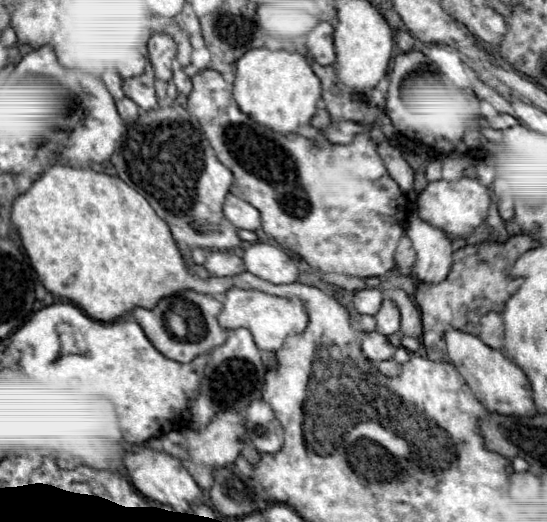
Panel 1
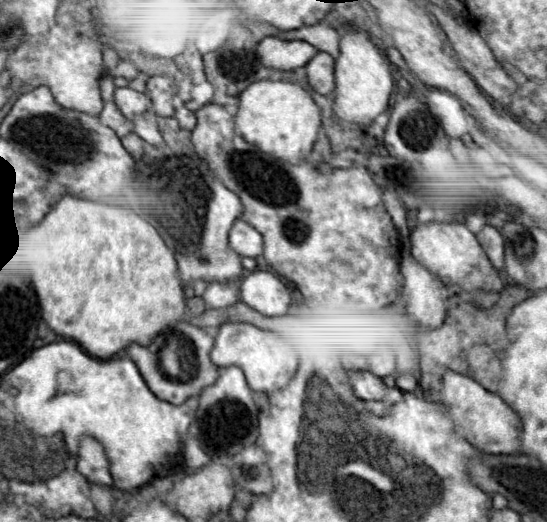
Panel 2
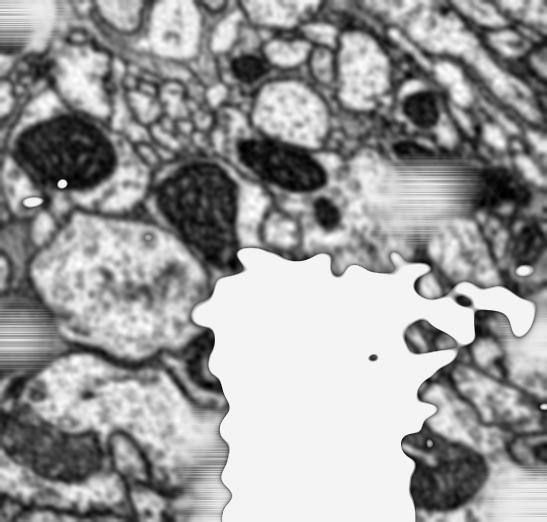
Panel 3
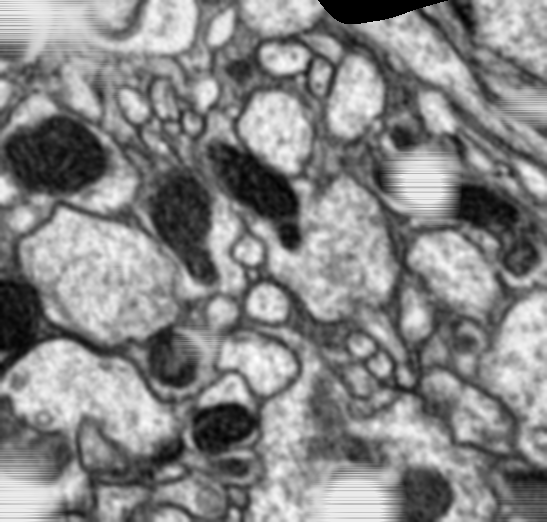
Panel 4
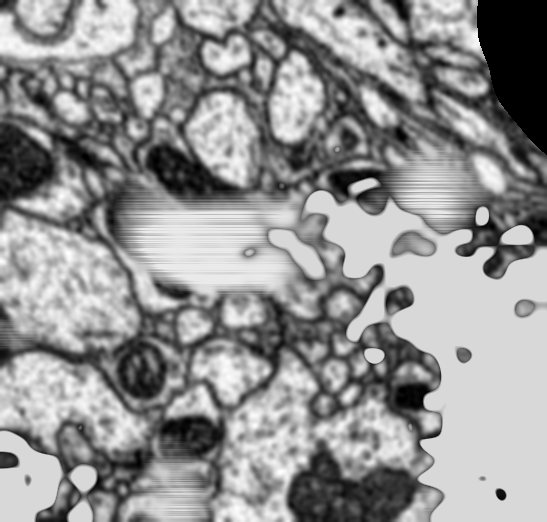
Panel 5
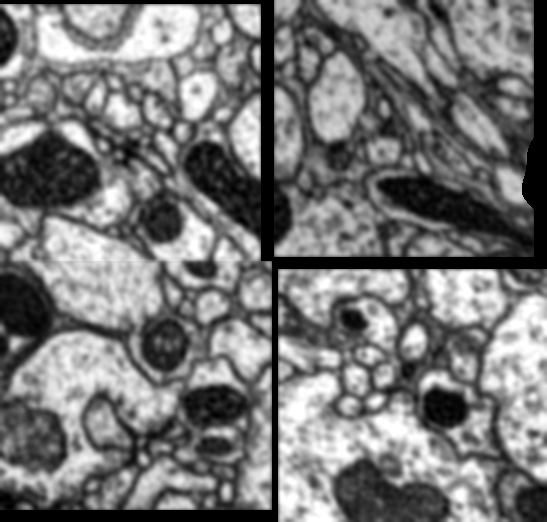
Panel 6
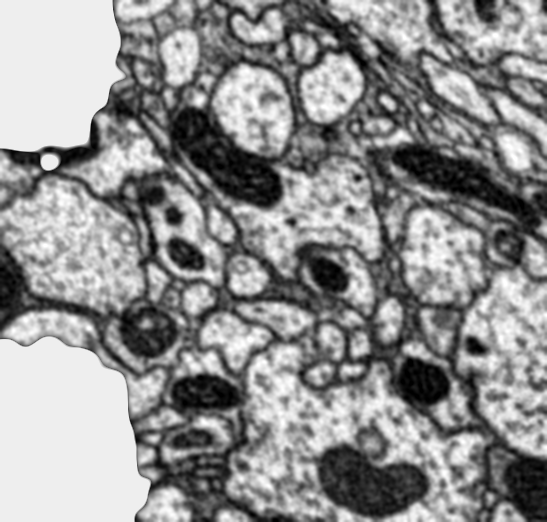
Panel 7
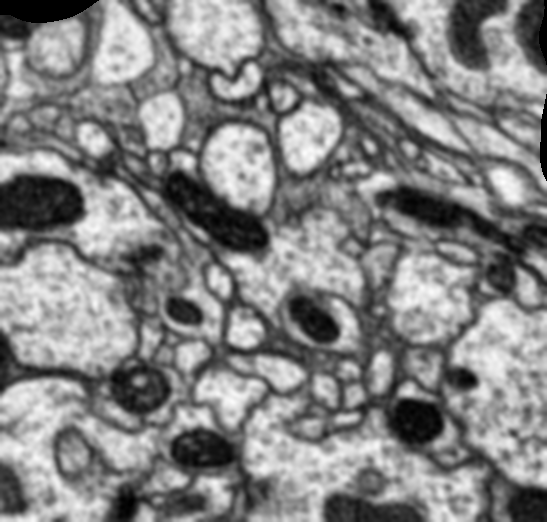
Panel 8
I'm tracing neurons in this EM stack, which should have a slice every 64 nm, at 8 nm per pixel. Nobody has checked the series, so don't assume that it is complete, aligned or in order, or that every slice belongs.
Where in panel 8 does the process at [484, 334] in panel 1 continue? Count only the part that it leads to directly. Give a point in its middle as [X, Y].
[425, 365]

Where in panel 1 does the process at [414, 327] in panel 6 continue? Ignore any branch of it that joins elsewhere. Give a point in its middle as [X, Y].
[435, 261]

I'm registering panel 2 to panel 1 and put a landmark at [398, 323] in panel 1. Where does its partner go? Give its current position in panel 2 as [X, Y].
[394, 364]

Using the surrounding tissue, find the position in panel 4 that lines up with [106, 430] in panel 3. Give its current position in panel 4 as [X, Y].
[78, 426]

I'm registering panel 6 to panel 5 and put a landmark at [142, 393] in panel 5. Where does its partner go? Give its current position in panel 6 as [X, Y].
[168, 367]

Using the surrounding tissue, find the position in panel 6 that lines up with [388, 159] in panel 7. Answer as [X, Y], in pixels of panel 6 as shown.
[391, 191]

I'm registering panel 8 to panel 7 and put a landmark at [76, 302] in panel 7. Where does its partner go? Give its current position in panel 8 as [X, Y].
[66, 368]

